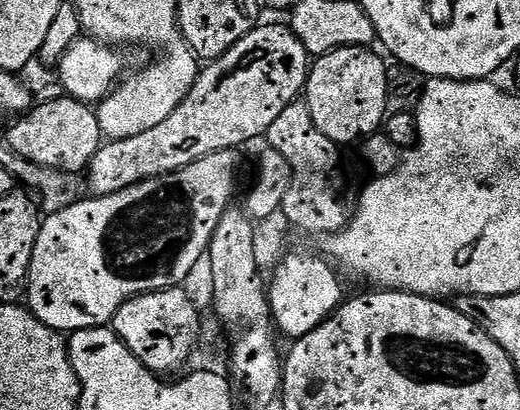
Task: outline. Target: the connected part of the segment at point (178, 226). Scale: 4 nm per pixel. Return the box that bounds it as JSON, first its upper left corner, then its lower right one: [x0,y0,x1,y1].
[25,149,241,335]

